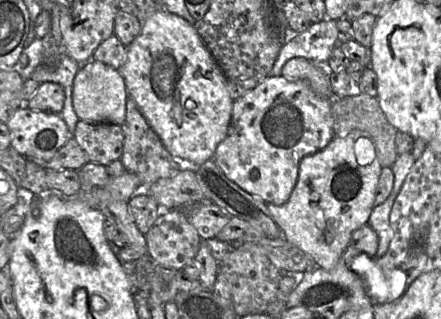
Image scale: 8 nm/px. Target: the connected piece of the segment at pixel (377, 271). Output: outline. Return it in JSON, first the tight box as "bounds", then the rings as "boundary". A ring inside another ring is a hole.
{"bounds":[351,254,406,303],"boundary":[[[360,254],[353,262],[351,269],[358,273],[364,282],[366,291],[374,303],[391,303],[399,300],[406,289],[406,276],[400,269],[383,268],[378,263],[378,256]]]}

